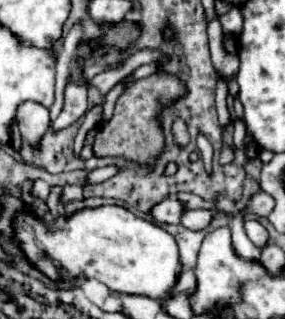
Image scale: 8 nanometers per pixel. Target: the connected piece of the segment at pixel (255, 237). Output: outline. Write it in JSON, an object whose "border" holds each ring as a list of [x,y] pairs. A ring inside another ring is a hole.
{"border":[[[244,221],[244,231],[246,231],[246,235],[250,237],[250,241],[256,247],[264,247],[266,245],[268,233],[266,233],[266,229],[258,221]]]}

